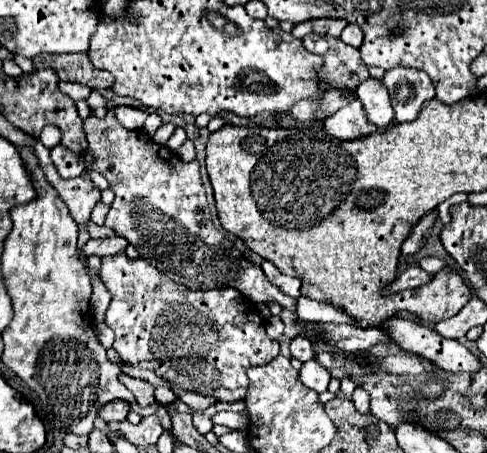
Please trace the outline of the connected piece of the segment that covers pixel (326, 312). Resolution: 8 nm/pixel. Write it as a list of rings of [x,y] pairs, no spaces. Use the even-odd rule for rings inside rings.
[[[300,297],[298,299],[298,317],[304,321],[320,321],[320,323],[348,323],[348,325],[356,325],[356,321],[344,313],[342,309],[324,303],[324,301],[316,301],[310,297]]]

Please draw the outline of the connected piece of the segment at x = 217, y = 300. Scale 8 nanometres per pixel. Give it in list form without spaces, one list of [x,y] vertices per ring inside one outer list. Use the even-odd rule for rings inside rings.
[[[126,253],[108,255],[102,259],[100,279],[112,293],[112,303],[106,311],[106,325],[116,333],[114,349],[120,359],[128,365],[154,371],[158,377],[176,383],[180,389],[196,391],[200,395],[212,395],[220,401],[238,401],[246,397],[248,377],[246,369],[264,365],[278,355],[278,341],[266,335],[266,323],[260,319],[256,305],[252,305],[240,291],[212,289],[212,291],[190,291],[182,283],[168,279],[156,271],[144,259],[130,259]]]

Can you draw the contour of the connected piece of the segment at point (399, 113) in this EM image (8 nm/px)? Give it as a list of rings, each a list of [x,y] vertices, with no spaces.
[[[414,67],[388,69],[382,81],[390,91],[390,101],[398,123],[416,119],[422,103],[434,97],[432,81],[424,71]]]

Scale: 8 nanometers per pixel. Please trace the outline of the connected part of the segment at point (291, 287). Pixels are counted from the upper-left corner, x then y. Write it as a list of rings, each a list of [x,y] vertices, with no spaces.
[[[264,261],[262,269],[264,269],[268,281],[272,281],[276,287],[280,287],[282,293],[286,293],[290,297],[300,297],[300,279],[298,277],[282,275],[270,261]]]

